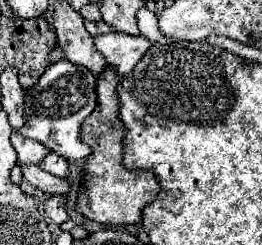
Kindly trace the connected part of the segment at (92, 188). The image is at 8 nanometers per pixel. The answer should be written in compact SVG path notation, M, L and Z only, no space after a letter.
M107 68L97 78L97 108L83 122L83 142L87 142L93 152L83 170L83 188L77 198L77 210L93 222L101 222L107 226L127 226L139 222L141 210L155 200L159 194L157 176L149 170L129 170L123 164L123 140L125 140L125 124L119 114L119 76L115 68Z

